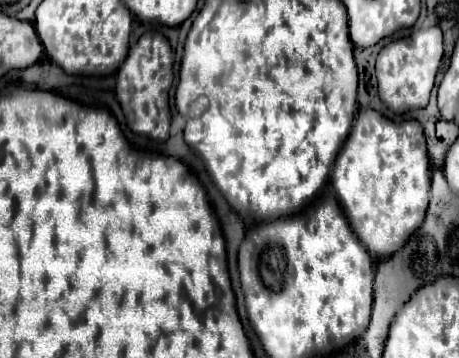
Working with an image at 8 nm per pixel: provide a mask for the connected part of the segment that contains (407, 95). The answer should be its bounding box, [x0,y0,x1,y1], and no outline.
[377,26,443,114]

